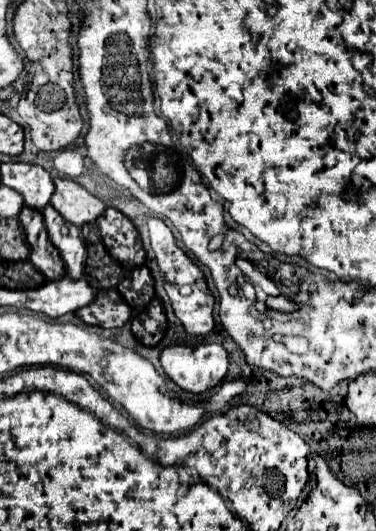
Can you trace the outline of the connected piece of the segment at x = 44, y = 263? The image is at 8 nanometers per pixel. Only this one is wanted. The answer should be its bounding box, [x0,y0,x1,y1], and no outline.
[18,206,66,280]

